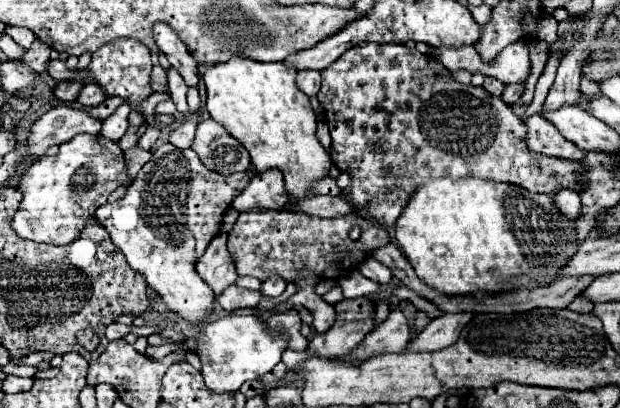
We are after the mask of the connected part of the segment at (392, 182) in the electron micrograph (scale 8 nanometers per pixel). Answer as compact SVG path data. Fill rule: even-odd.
M406 44L354 45L334 65L322 71L322 89L318 93L324 105L326 123L332 135L330 155L340 171L352 177L348 195L358 211L366 211L380 225L394 225L410 195L426 181L438 177L478 177L496 183L512 183L532 193L556 193L560 189L582 191L586 165L580 161L552 159L528 149L526 125L514 111L500 99L490 97L482 87L462 85L450 77L450 71L440 61L428 61ZM422 57L426 67L418 69Z

